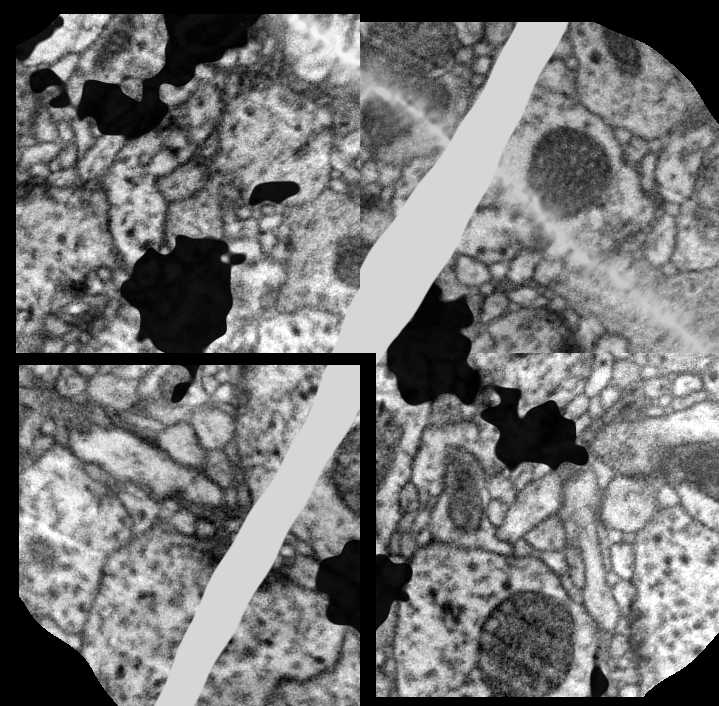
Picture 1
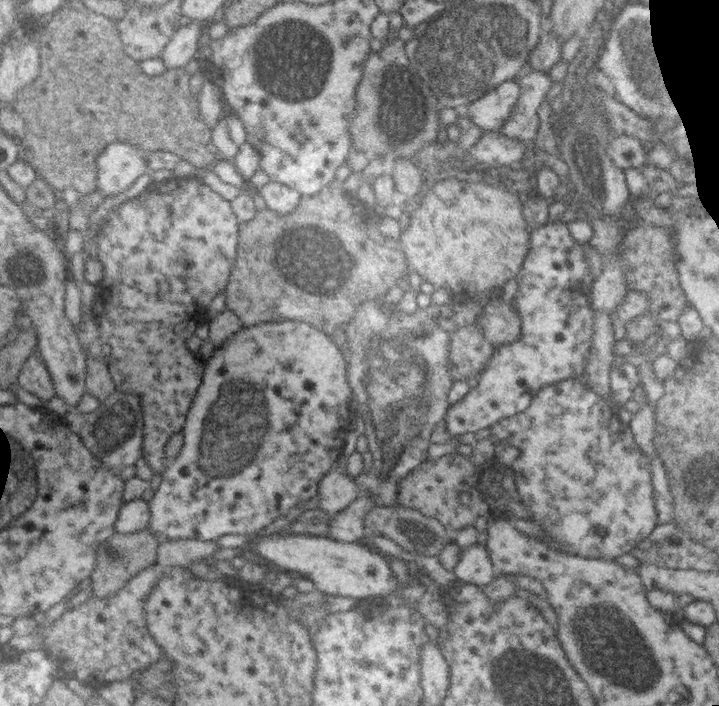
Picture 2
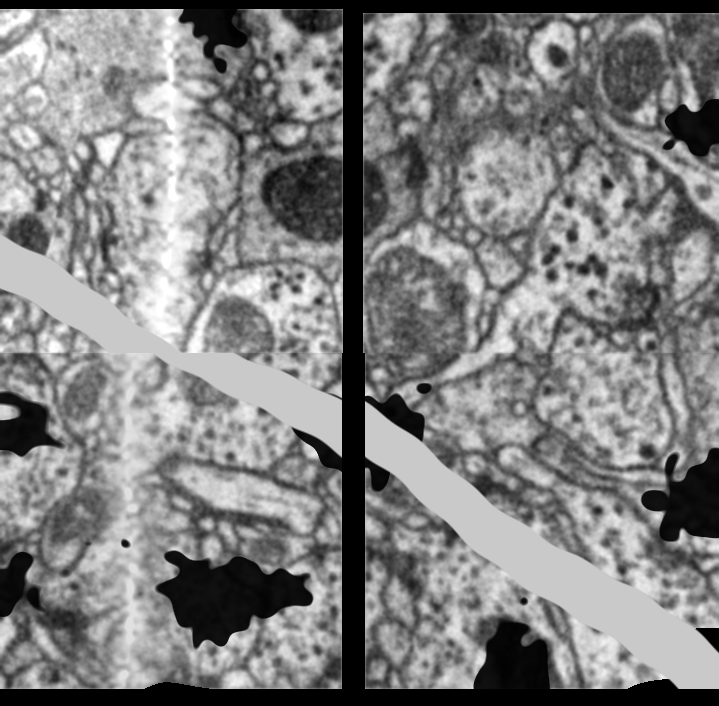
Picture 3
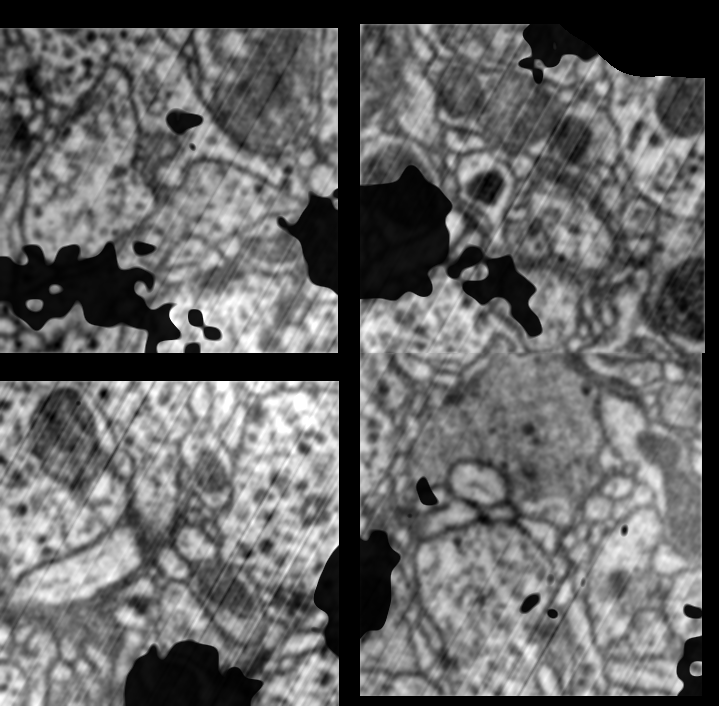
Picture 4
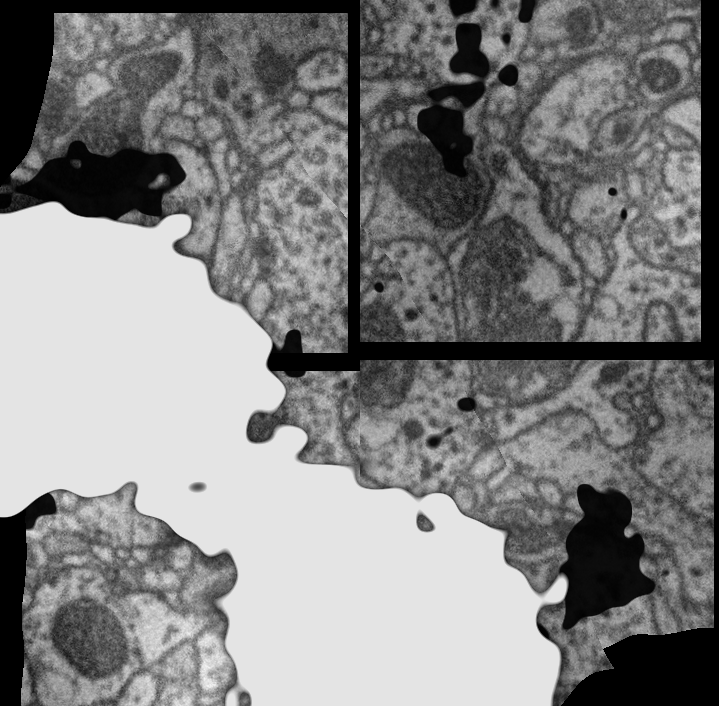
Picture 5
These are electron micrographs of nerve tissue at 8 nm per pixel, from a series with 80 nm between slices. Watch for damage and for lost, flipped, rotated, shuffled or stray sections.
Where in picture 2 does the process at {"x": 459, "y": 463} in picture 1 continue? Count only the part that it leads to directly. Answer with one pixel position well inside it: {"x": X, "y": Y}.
{"x": 115, "y": 433}

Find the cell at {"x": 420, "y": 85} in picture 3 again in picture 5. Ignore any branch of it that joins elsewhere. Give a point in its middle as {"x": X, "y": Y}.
{"x": 503, "y": 99}

